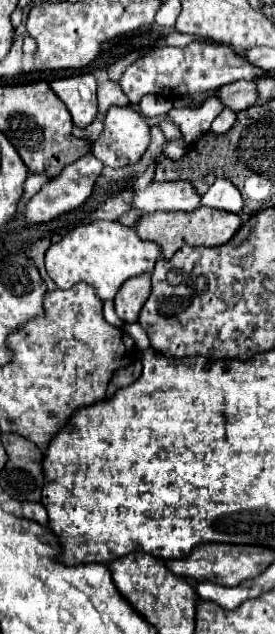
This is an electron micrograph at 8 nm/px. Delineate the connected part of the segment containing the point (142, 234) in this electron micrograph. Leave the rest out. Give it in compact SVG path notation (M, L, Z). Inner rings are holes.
M201 206L191 213L158 211L152 214L143 214L139 218L139 222L135 224L135 232L141 240L157 242L161 246L163 258L171 258L185 244L191 244L191 246L219 246L221 242L229 242L231 236L235 234L235 228L239 228L239 226L241 226L241 218L237 214Z

